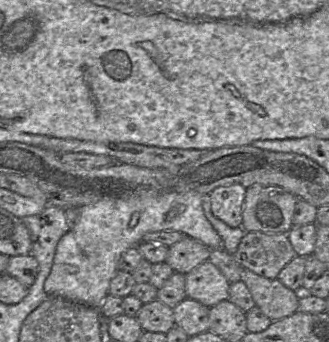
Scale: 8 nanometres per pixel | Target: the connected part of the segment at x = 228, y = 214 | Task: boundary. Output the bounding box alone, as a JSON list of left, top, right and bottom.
[208,184,245,228]

